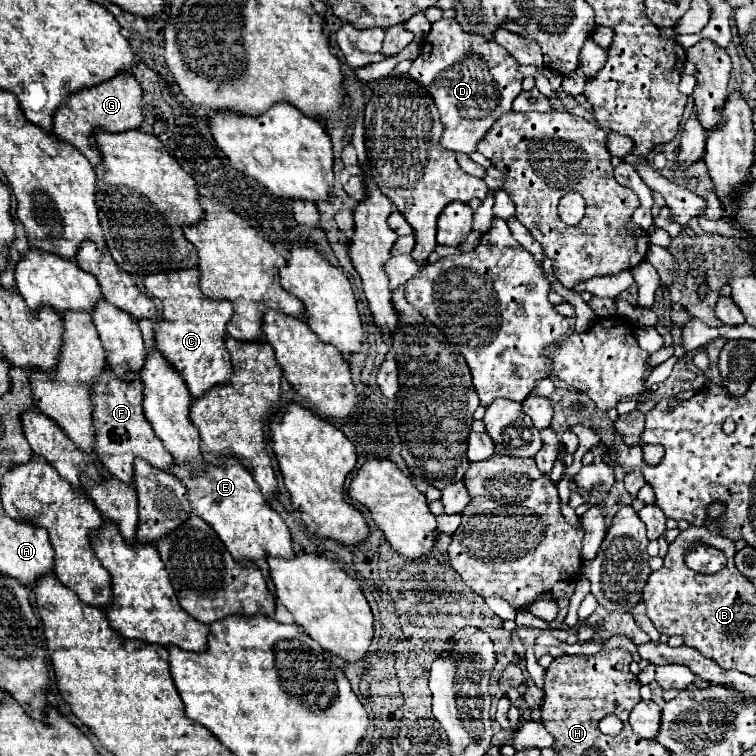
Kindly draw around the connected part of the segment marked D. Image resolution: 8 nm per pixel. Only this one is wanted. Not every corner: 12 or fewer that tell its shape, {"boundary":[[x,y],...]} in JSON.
{"boundary":[[432,23],[408,77],[448,151],[472,153],[522,93],[496,41]]}

